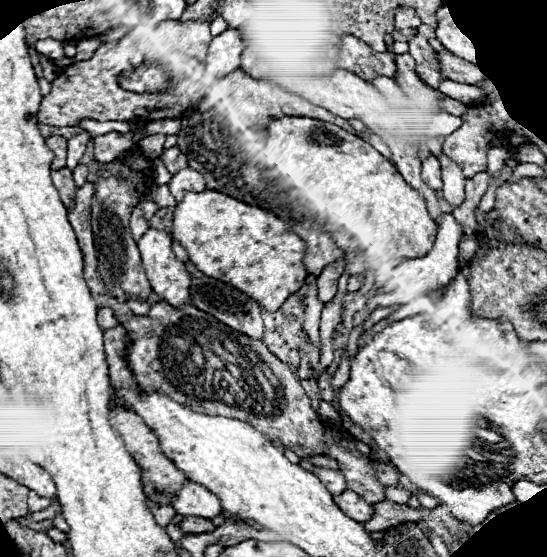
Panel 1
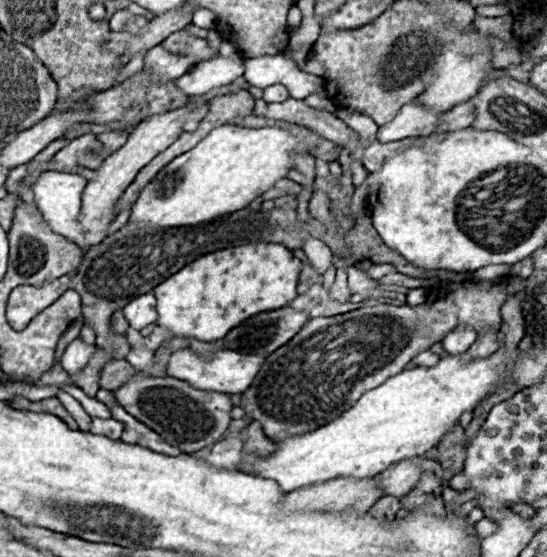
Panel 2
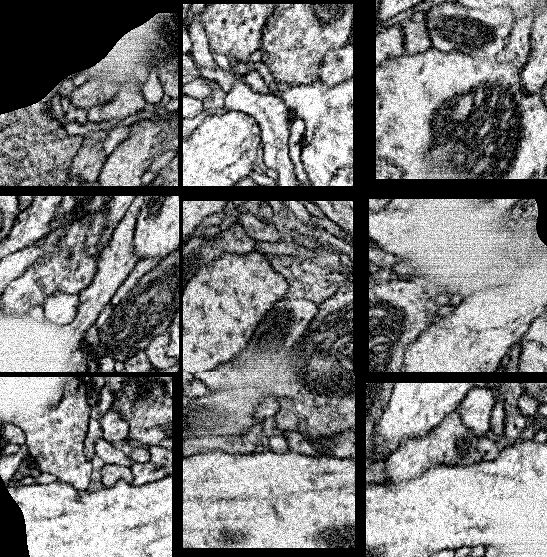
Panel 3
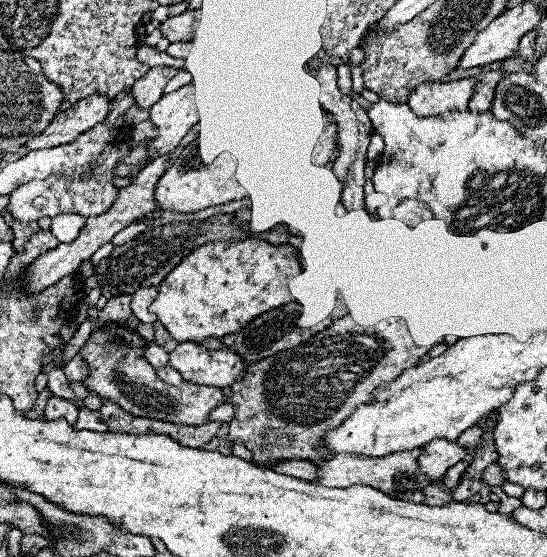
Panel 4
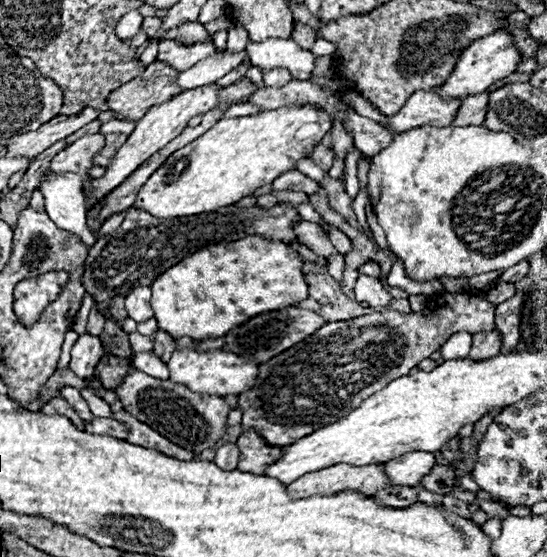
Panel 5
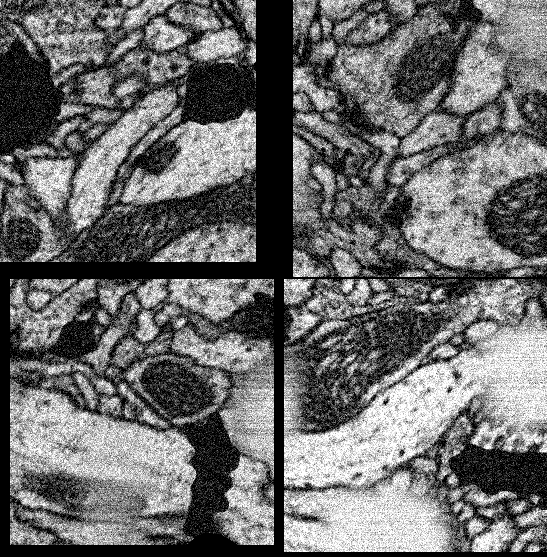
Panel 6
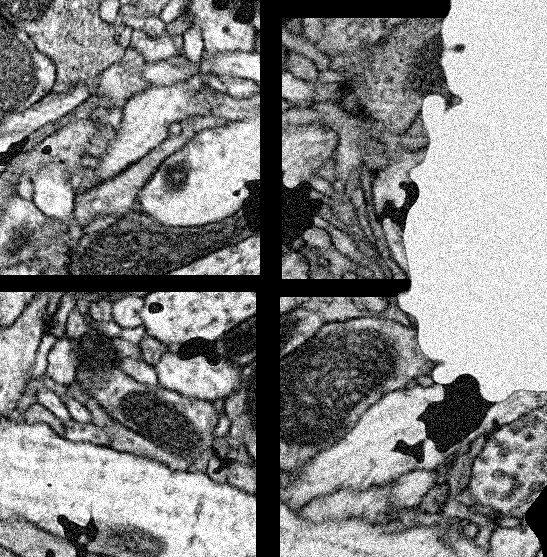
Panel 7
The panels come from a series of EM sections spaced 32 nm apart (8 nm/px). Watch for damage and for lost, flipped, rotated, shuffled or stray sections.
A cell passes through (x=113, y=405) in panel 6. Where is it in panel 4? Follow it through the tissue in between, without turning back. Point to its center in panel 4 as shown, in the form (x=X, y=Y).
(x=90, y=420)

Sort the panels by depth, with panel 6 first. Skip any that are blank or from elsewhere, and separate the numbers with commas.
6, 2, 5, 7, 1, 3, 4

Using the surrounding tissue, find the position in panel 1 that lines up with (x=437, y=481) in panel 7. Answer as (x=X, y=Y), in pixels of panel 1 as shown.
(x=211, y=517)

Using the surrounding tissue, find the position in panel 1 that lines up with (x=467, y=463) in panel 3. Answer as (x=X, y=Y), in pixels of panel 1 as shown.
(x=149, y=497)

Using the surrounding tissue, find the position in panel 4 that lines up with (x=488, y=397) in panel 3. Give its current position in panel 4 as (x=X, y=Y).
(x=452, y=454)

